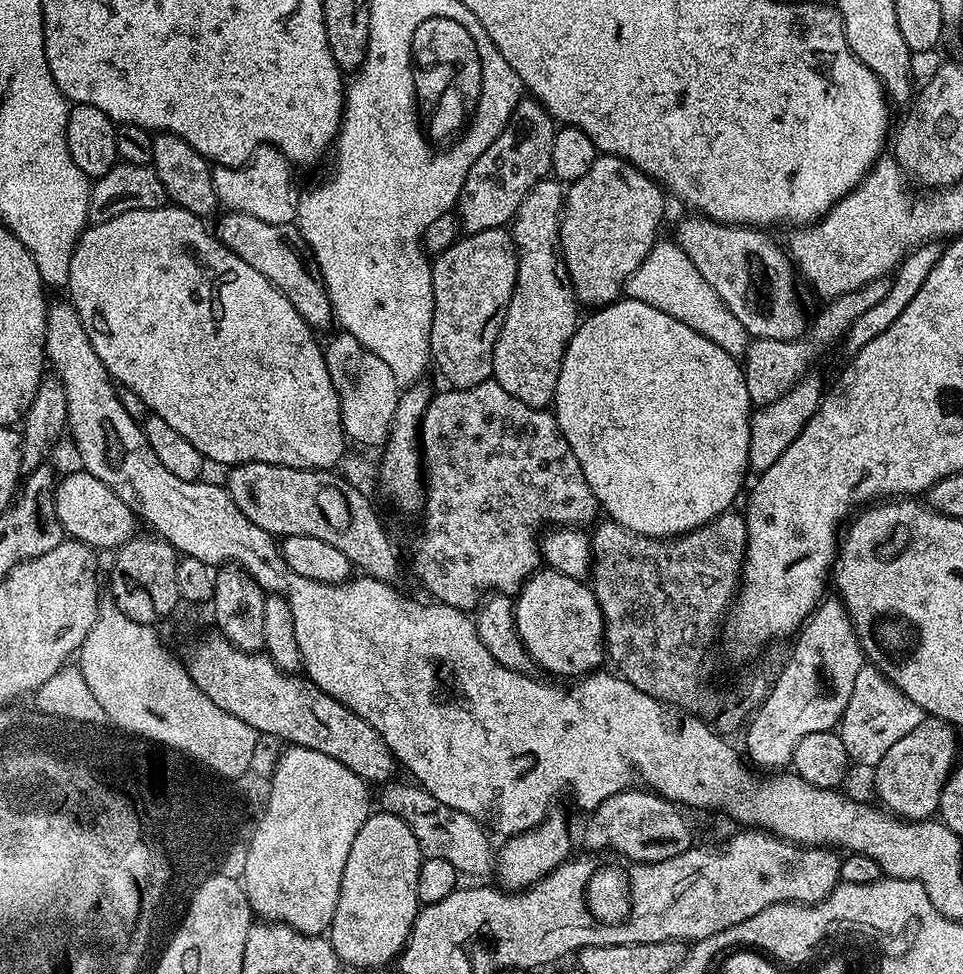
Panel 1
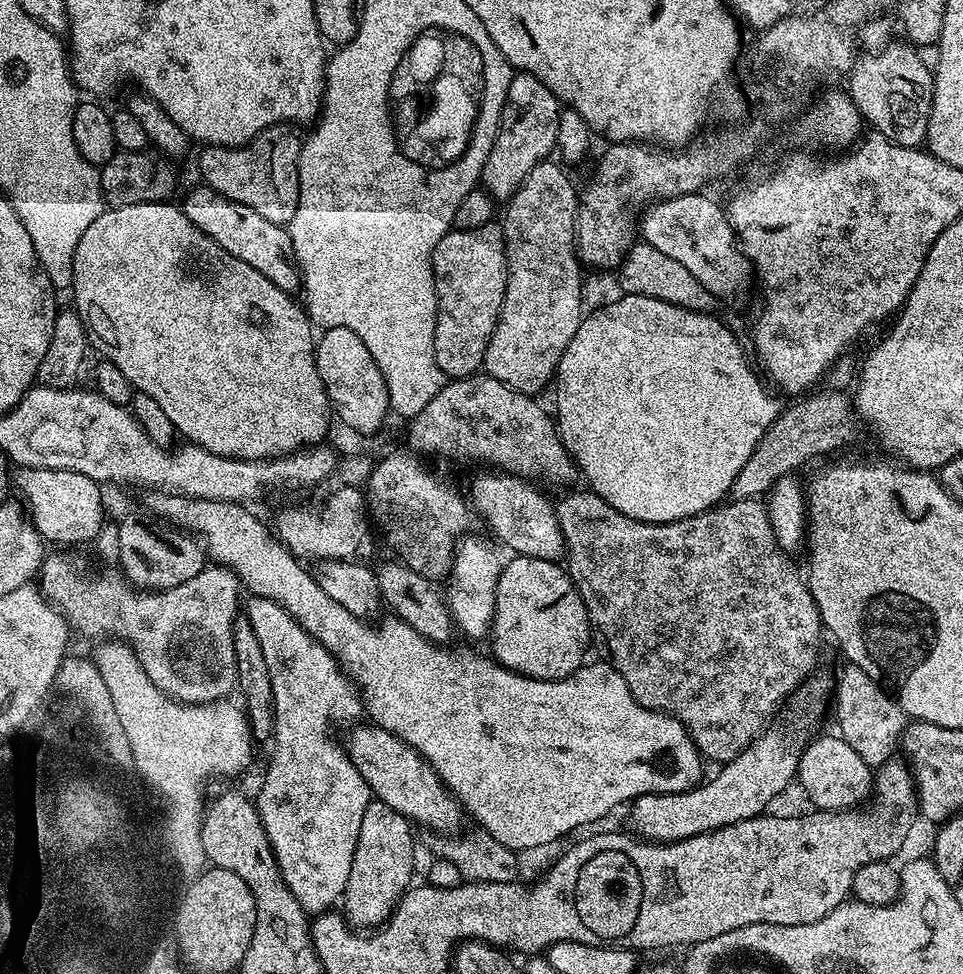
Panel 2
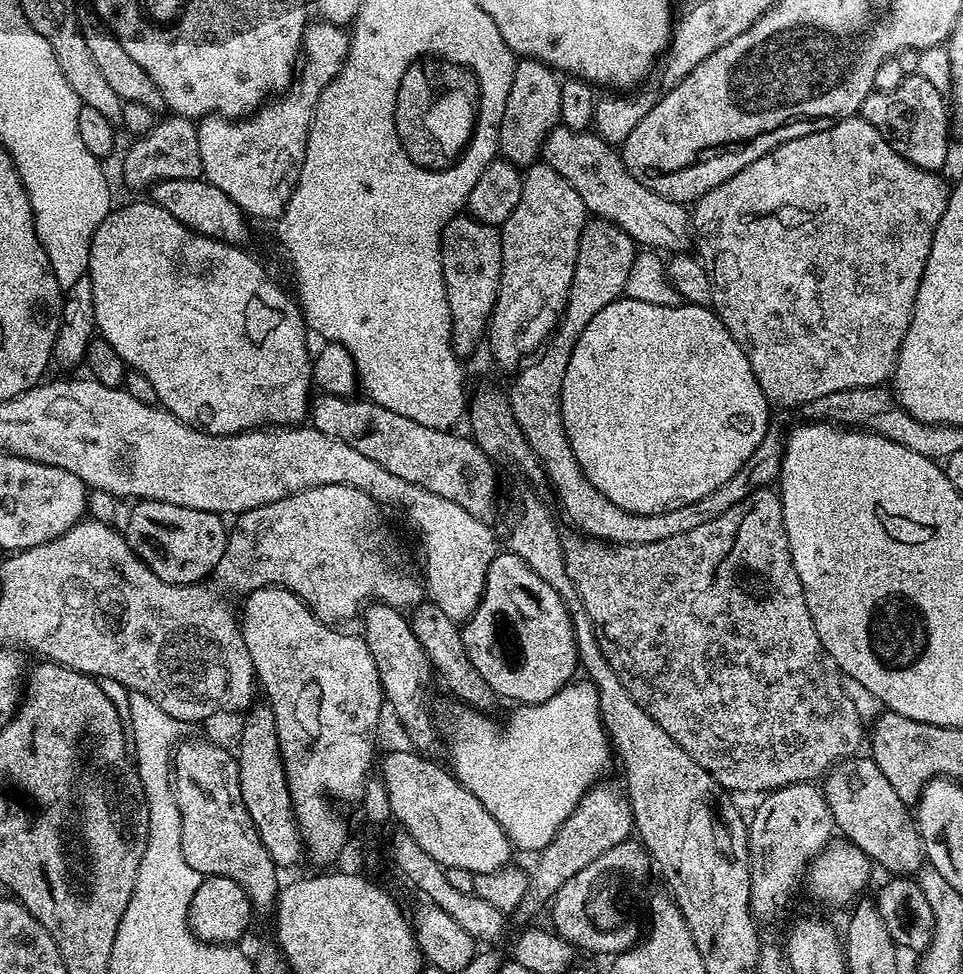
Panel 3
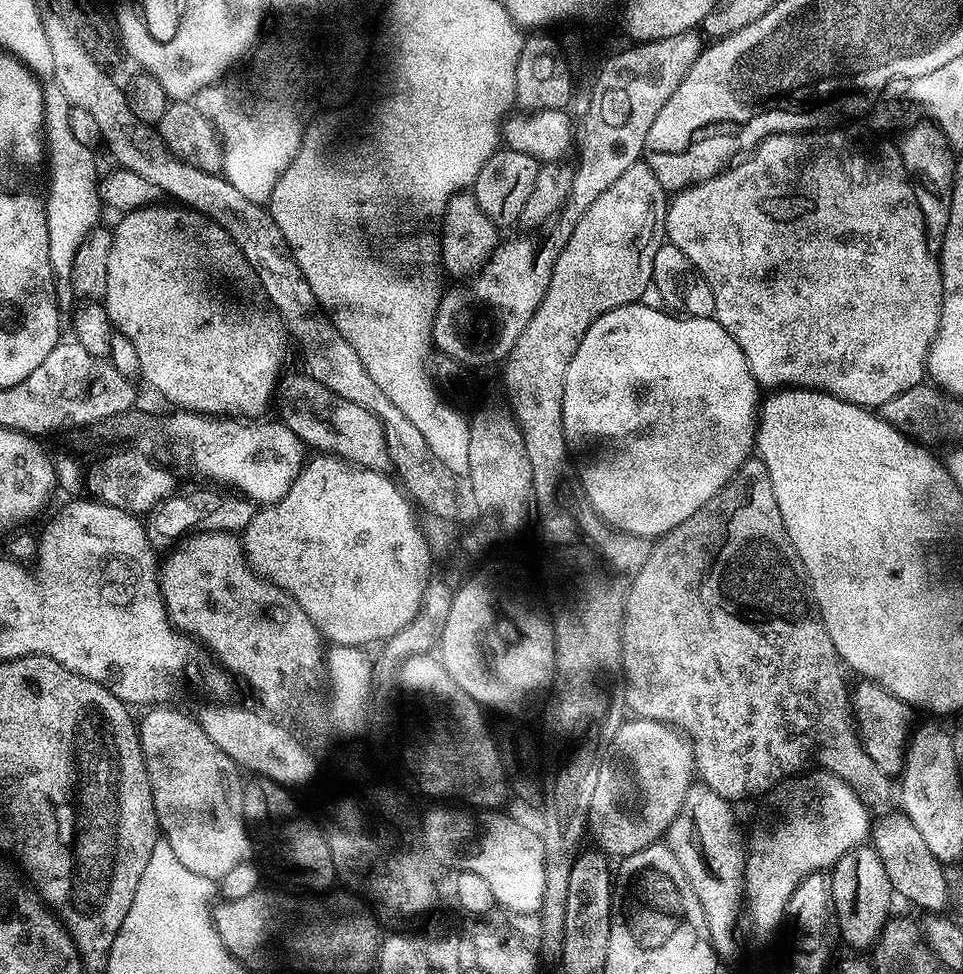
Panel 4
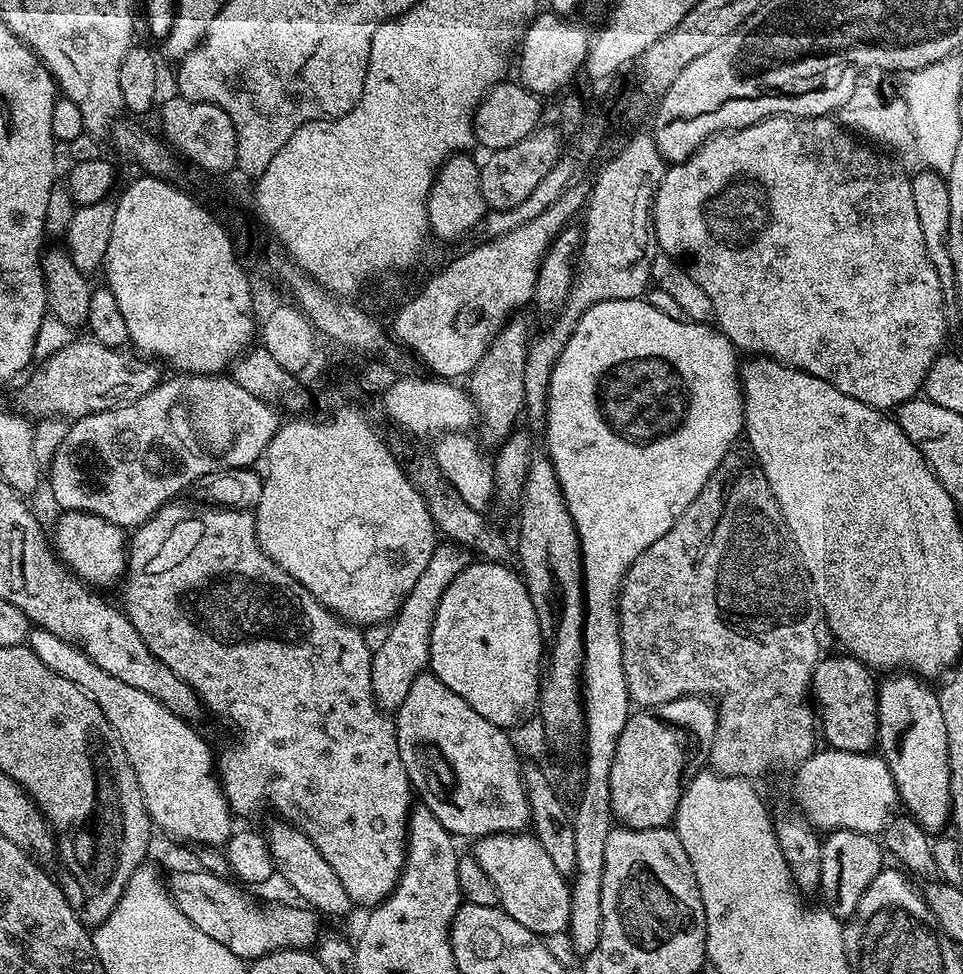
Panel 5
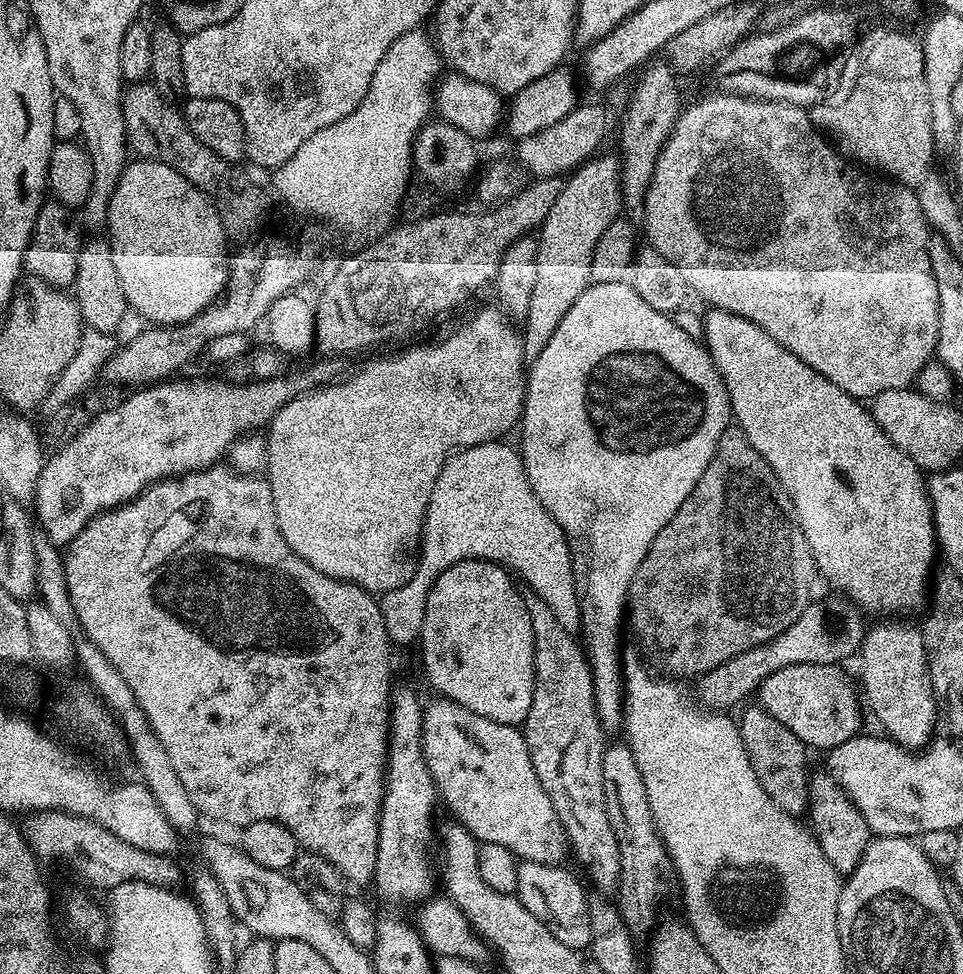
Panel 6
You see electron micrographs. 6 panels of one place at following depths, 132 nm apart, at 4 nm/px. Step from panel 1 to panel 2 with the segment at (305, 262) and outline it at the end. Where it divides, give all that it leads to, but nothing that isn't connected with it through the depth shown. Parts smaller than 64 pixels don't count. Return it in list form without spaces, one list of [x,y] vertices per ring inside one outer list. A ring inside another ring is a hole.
[[[200,184],[190,191],[182,201],[184,213],[203,233],[207,234],[226,254],[234,254],[246,266],[254,266],[258,274],[263,274],[278,286],[278,290],[289,294],[301,291],[302,281],[300,269],[296,266],[296,252],[290,242],[290,234],[283,224],[270,222],[270,218],[262,218],[250,206],[242,206],[242,202],[230,202],[230,198],[222,198],[208,185]]]

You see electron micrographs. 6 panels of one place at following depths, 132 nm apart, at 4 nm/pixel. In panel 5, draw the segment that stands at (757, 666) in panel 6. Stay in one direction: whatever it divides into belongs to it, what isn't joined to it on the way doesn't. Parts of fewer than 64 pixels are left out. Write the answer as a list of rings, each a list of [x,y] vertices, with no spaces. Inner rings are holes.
[[[703,696],[644,706],[629,715],[608,779],[611,812],[617,821],[634,828],[663,828],[673,823],[686,777],[697,767],[695,756],[707,753],[714,742],[717,715],[717,705]]]

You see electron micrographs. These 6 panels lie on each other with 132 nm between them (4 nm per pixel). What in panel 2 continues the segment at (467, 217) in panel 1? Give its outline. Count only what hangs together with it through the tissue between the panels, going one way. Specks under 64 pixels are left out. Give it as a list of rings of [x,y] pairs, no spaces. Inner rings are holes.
[[[517,71],[510,82],[510,90],[506,94],[504,109],[500,115],[500,125],[494,138],[494,146],[490,146],[490,158],[486,158],[486,166],[480,175],[482,187],[485,192],[492,195],[497,202],[507,202],[526,182],[530,170],[538,166],[542,161],[549,159],[556,152],[556,139],[558,138],[558,118],[562,105],[556,96],[534,74]]]

